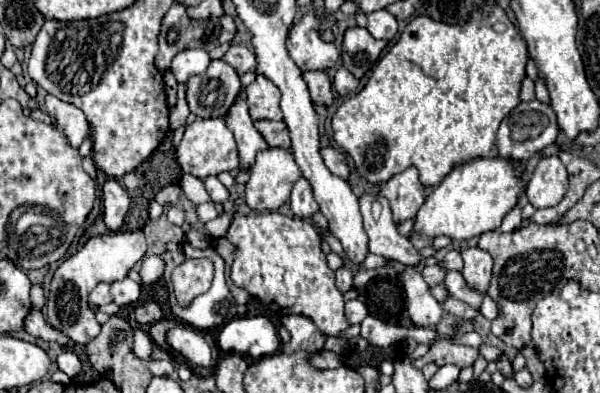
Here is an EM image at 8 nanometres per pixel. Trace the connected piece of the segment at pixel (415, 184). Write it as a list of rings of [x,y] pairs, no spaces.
[[[414,166],[394,174],[388,182],[384,182],[380,194],[388,198],[396,224],[414,218],[426,200],[426,188],[422,186]]]

